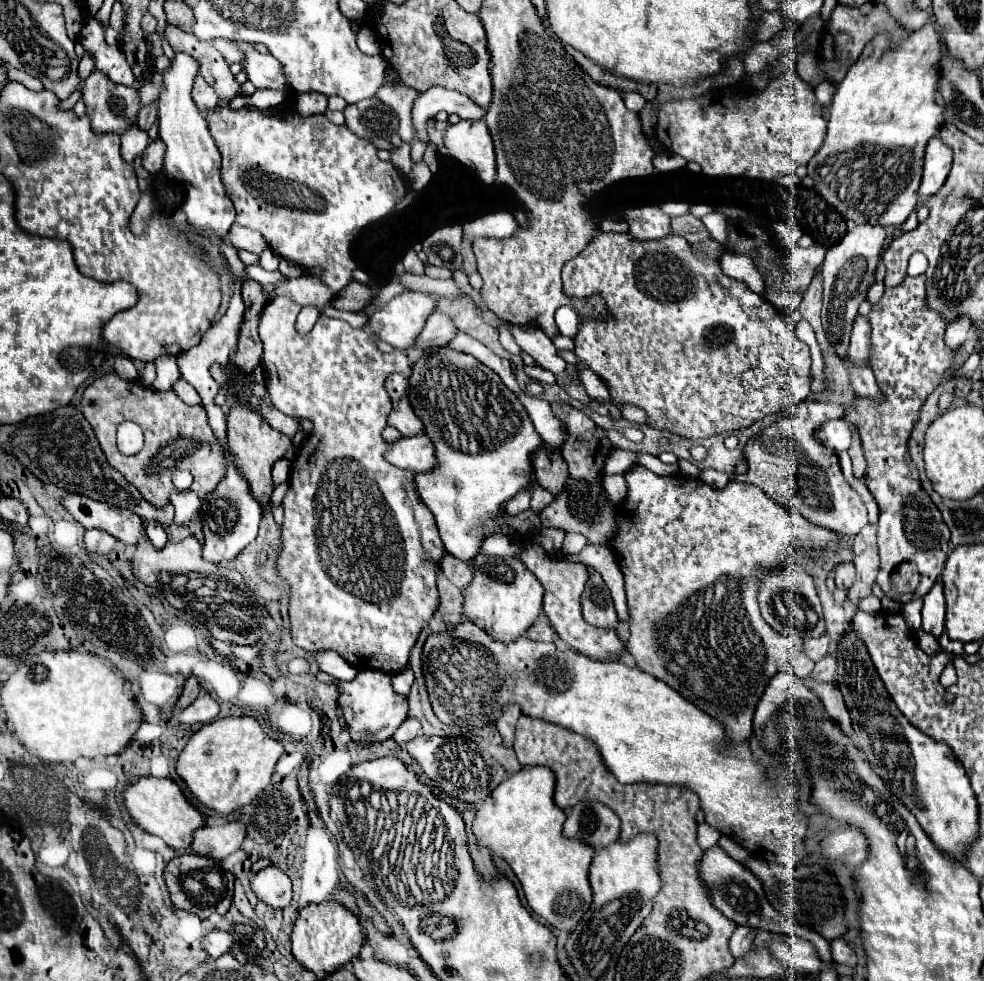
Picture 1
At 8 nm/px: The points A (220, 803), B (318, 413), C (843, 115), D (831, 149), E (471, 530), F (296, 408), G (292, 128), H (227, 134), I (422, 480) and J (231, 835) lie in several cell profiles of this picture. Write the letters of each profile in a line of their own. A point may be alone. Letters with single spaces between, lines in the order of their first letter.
A
B F
C D
E I
G H
J

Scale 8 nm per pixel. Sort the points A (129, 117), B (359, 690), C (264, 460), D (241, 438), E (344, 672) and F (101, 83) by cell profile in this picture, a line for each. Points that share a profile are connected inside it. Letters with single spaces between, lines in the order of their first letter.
A F
B
C D
E

